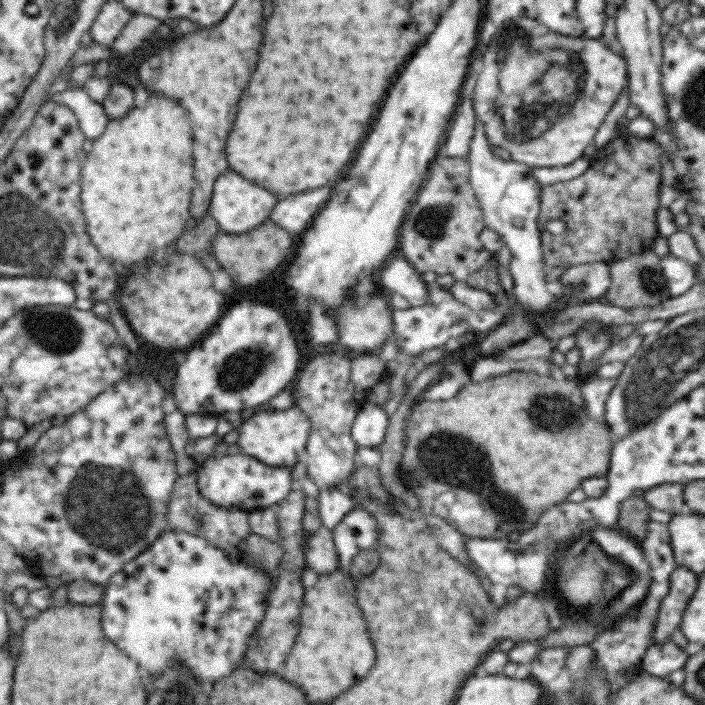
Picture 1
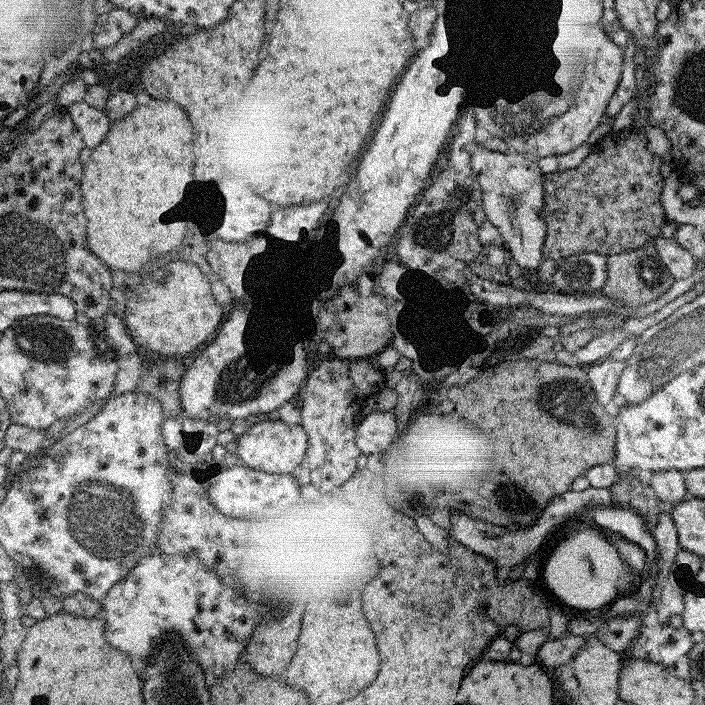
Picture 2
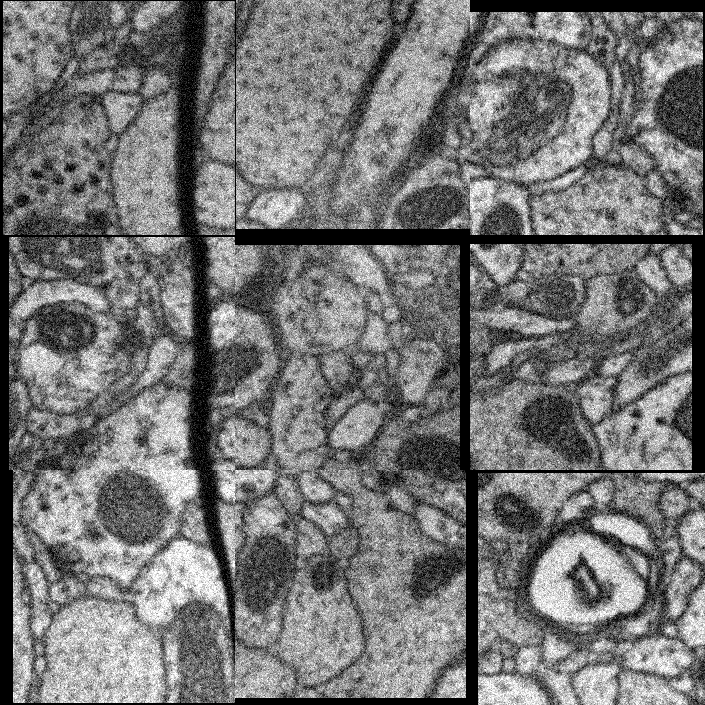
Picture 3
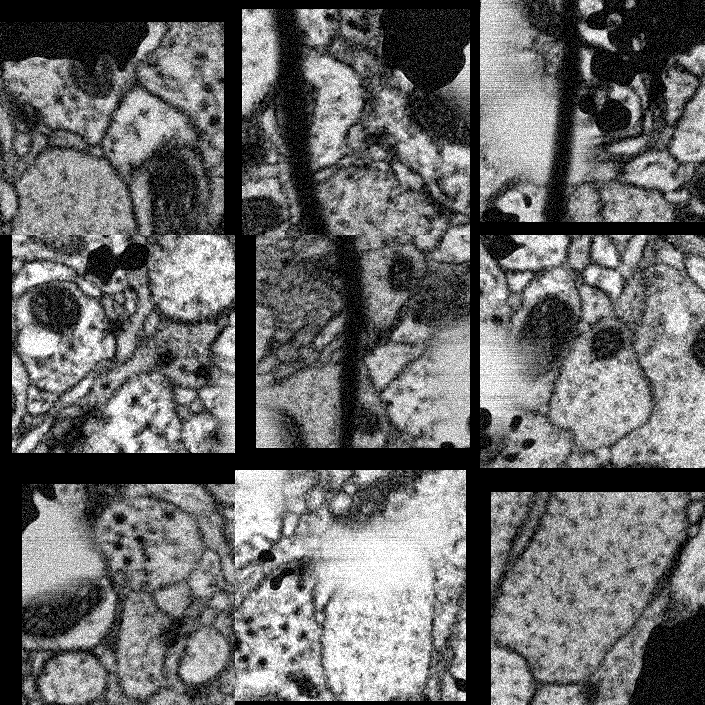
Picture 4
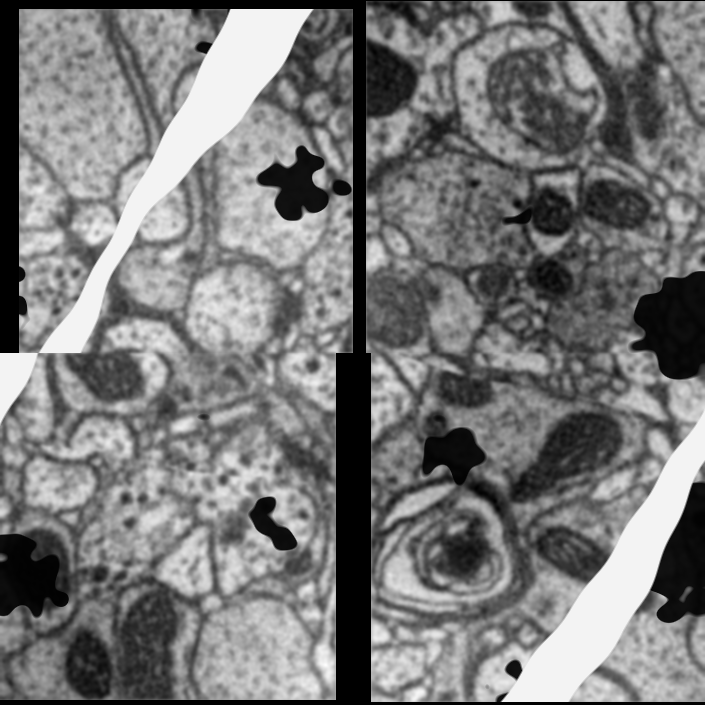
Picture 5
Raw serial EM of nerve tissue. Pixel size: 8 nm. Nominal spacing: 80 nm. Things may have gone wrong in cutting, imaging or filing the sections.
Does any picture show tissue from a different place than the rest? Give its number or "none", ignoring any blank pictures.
none

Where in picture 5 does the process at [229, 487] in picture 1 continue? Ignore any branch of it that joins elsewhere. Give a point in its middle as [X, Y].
[55, 488]

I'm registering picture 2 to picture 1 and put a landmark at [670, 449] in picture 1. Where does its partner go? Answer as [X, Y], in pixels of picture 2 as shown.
[671, 438]

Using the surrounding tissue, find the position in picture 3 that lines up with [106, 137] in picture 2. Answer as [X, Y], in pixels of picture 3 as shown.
[137, 125]

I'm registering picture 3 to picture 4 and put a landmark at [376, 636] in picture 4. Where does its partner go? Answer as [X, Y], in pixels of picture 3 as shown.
[168, 169]

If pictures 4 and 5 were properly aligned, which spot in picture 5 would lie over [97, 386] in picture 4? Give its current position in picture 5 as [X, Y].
[289, 413]

